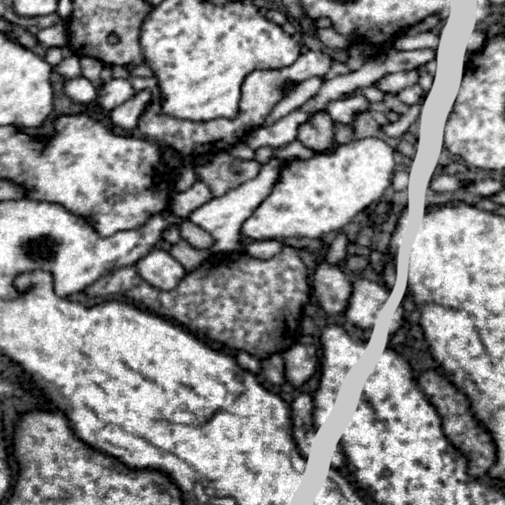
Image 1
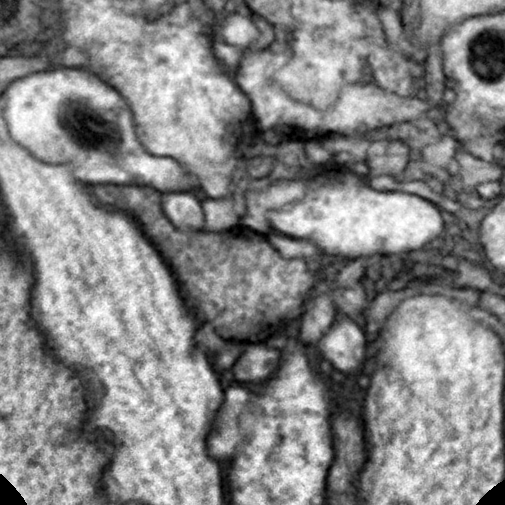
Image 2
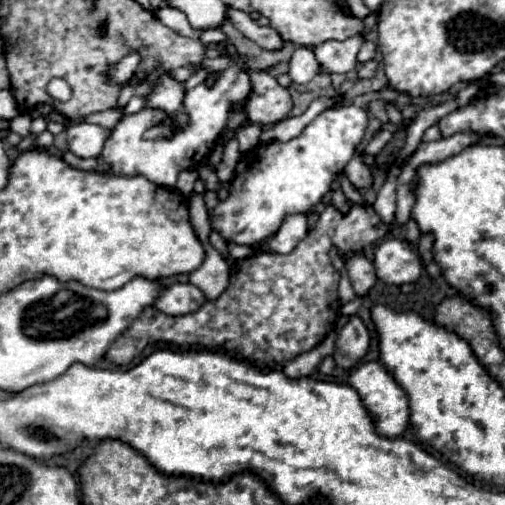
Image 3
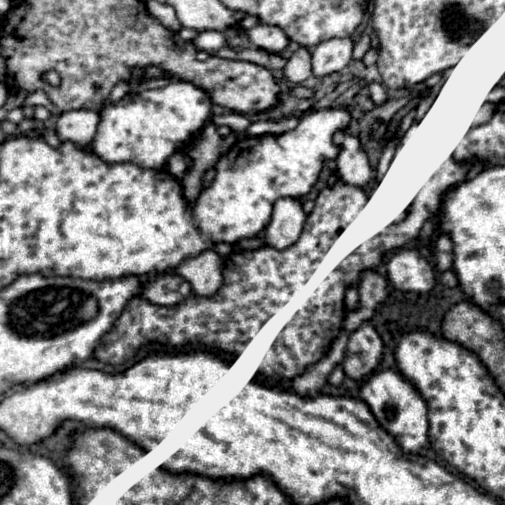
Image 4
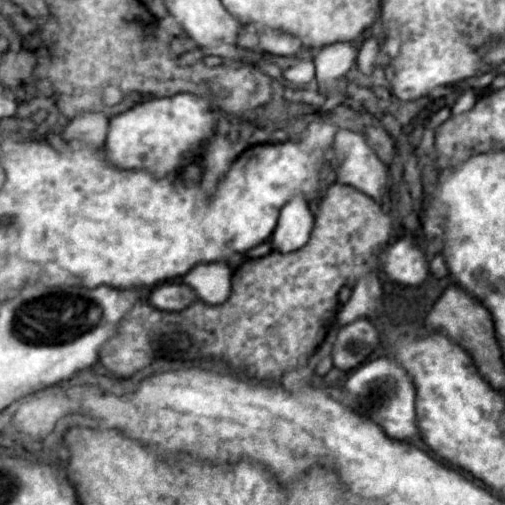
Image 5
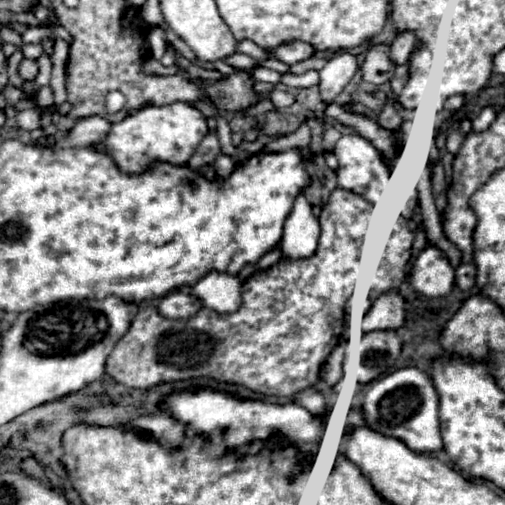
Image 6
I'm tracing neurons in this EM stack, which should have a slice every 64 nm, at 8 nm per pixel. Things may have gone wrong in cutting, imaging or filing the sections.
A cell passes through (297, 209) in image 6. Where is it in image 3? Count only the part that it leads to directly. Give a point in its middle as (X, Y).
(295, 229)

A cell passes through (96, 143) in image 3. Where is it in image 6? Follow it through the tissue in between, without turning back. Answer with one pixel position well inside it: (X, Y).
(89, 132)

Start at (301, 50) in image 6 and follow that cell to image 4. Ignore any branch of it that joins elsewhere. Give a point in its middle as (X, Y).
(271, 39)

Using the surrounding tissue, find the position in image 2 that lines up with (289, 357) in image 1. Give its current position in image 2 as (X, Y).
(248, 350)

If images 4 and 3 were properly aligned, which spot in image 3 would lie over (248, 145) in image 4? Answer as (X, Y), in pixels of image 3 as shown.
(256, 152)

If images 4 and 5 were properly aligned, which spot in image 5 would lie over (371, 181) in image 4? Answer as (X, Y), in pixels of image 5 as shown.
(381, 190)

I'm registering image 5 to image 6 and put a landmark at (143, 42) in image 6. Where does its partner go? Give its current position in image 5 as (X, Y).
(147, 35)

